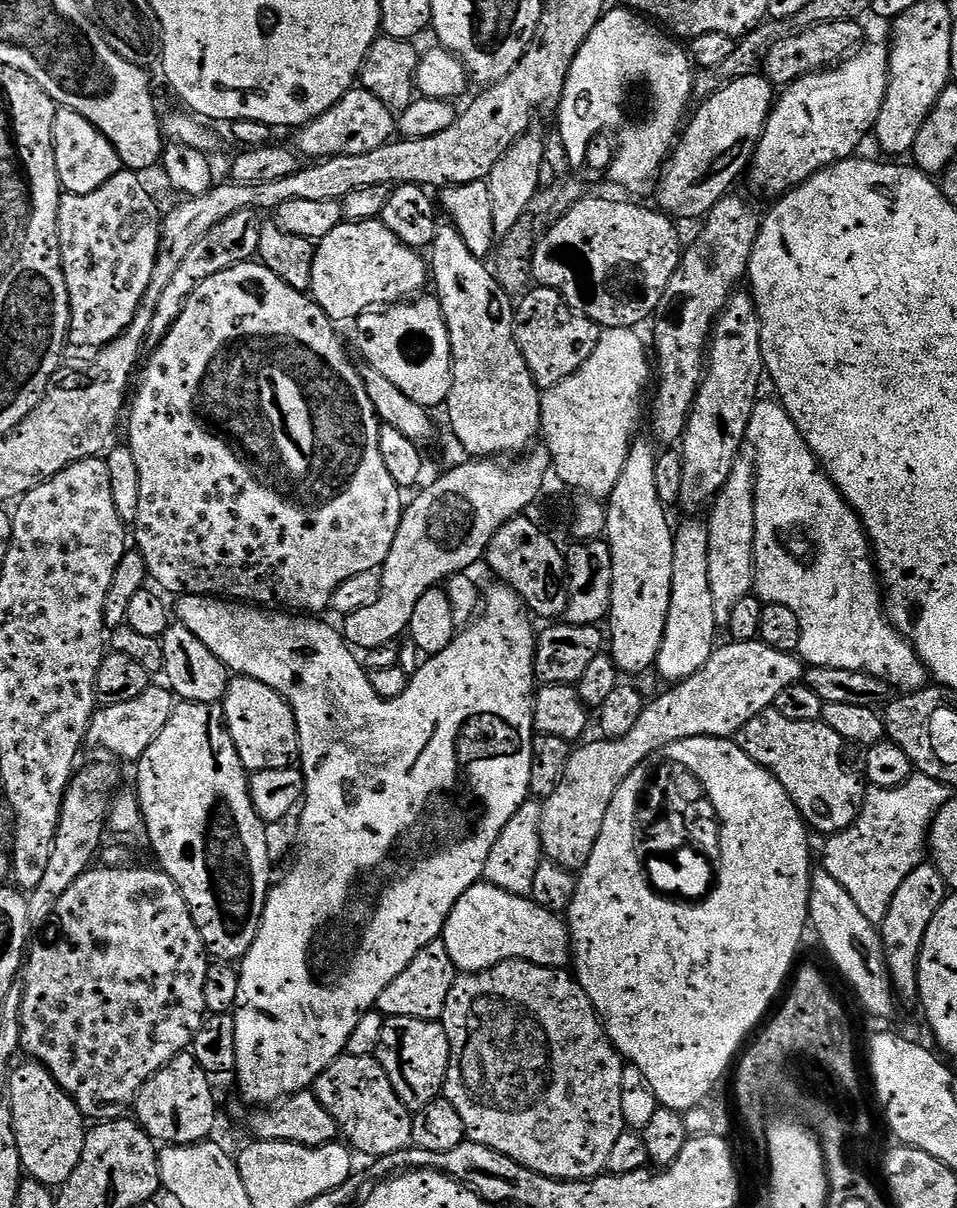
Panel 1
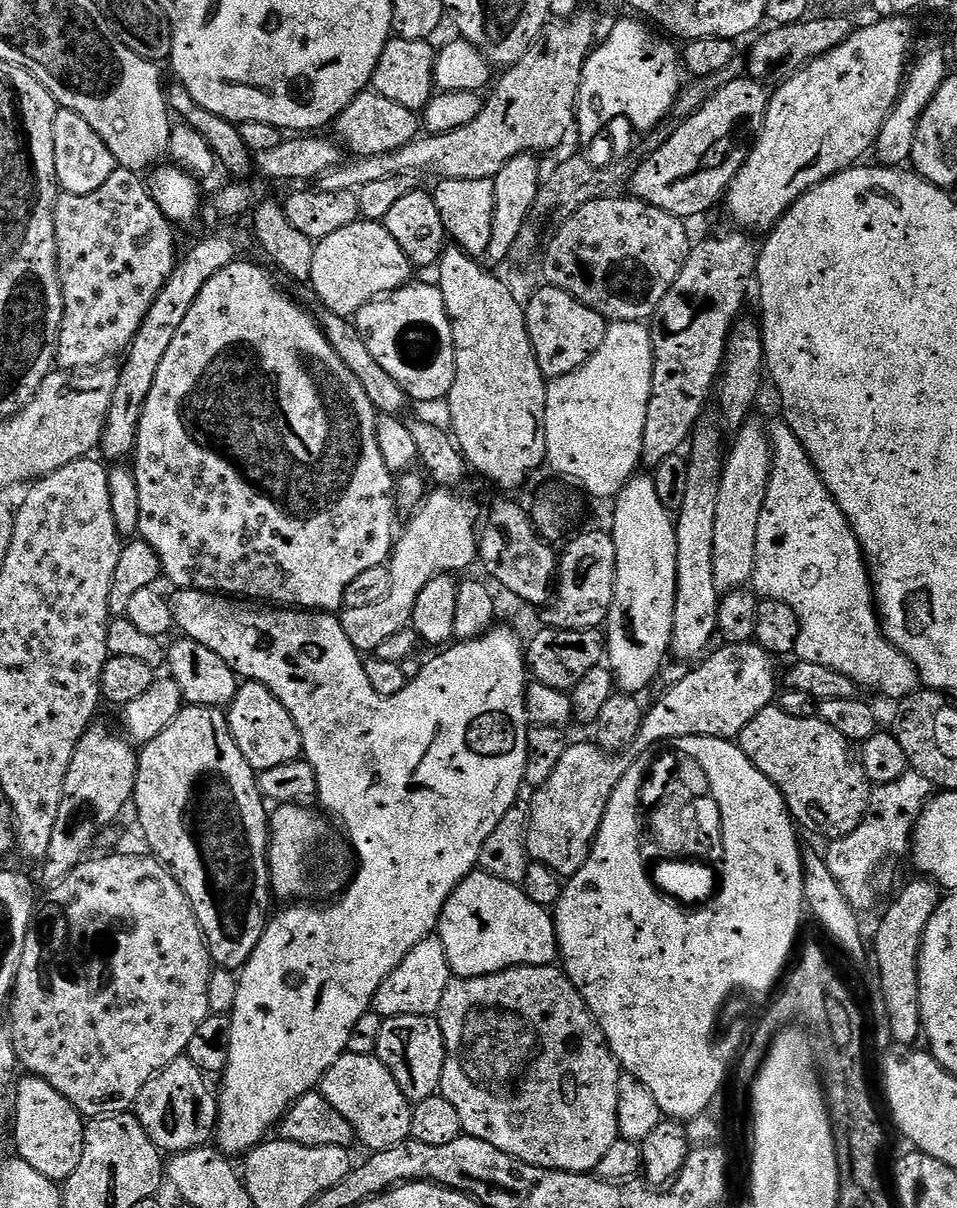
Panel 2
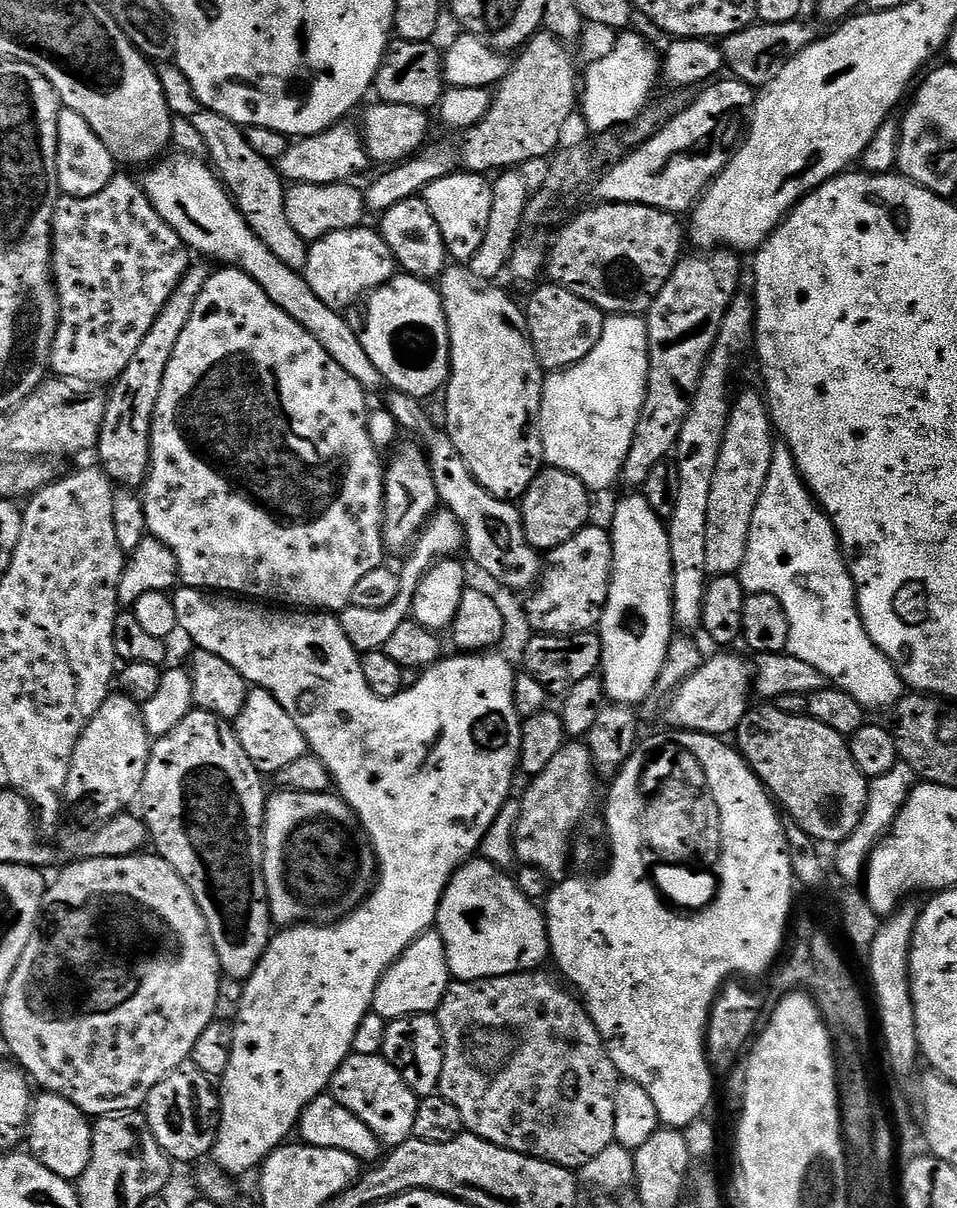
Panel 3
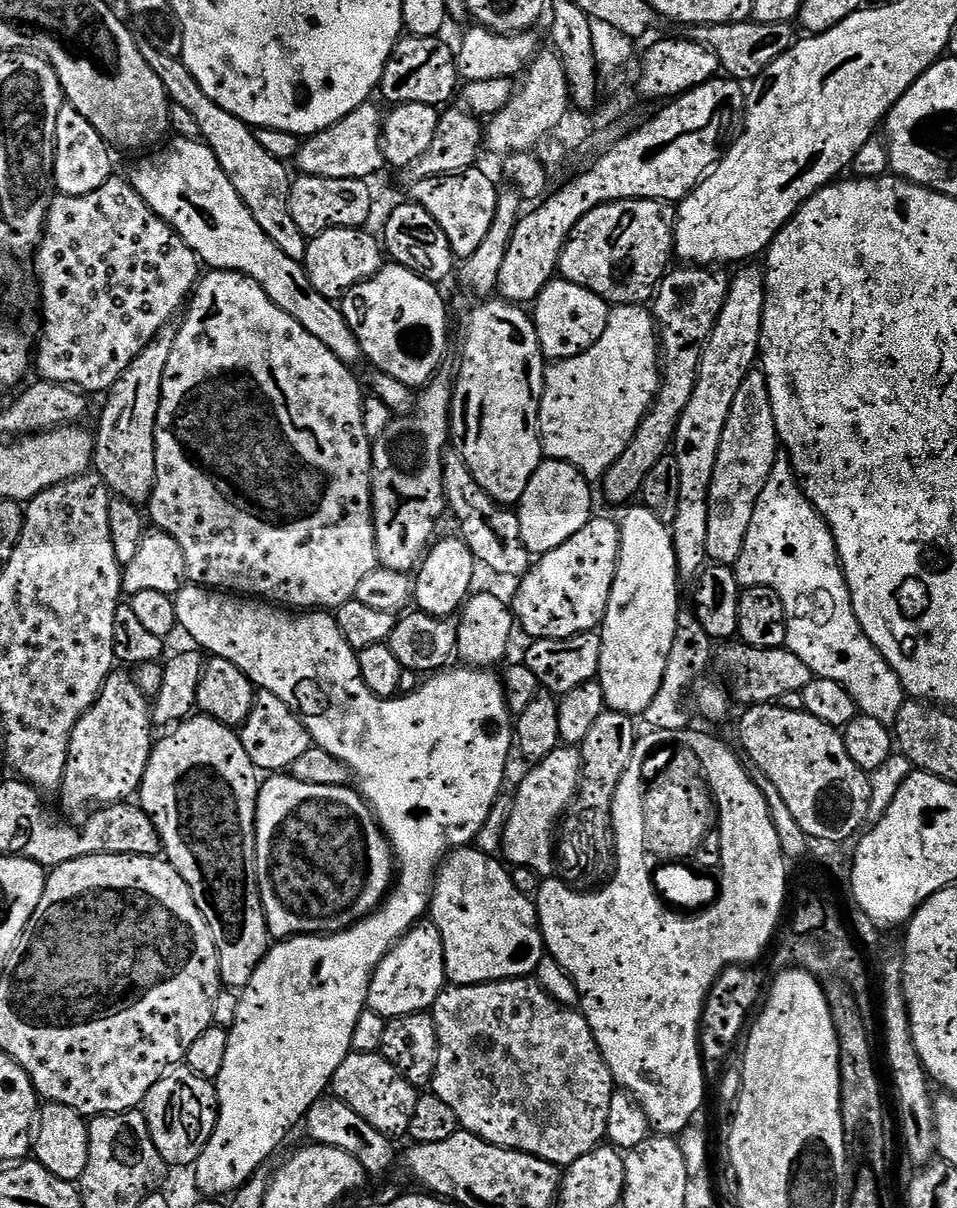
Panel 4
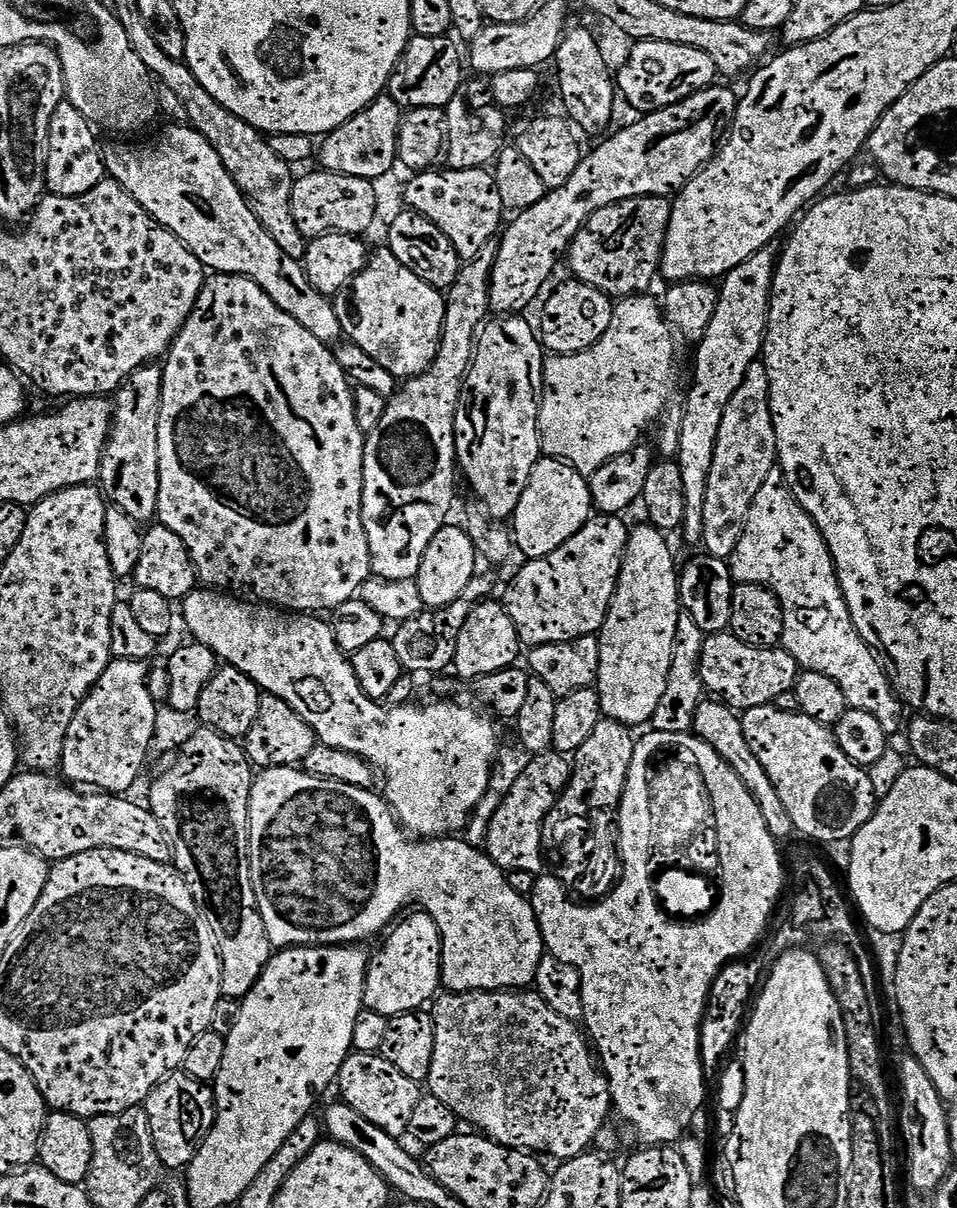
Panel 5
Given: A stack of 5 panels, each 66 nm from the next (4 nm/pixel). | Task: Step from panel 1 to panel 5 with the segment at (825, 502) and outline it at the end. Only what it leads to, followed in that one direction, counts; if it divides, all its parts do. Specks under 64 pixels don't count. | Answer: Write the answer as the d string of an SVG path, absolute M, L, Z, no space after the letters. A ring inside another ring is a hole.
M779 467L770 470L770 478L762 482L762 490L758 490L750 506L750 514L744 523L742 538L738 538L738 546L732 555L730 567L732 579L736 584L760 584L780 599L784 611L782 647L796 659L797 665L803 671L826 674L826 678L834 678L834 682L842 686L842 694L846 694L849 708L866 710L866 714L874 714L874 718L878 718L882 730L886 730L889 737L902 731L905 705L892 688L892 681L888 678L881 657L858 634L850 618L850 610L844 601L830 550L810 514L802 510L802 506L796 501L796 495L784 483L784 473Z

